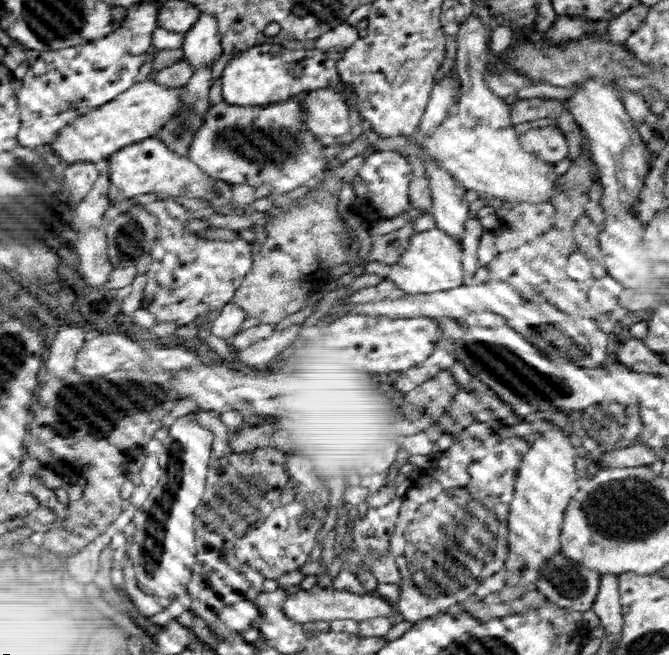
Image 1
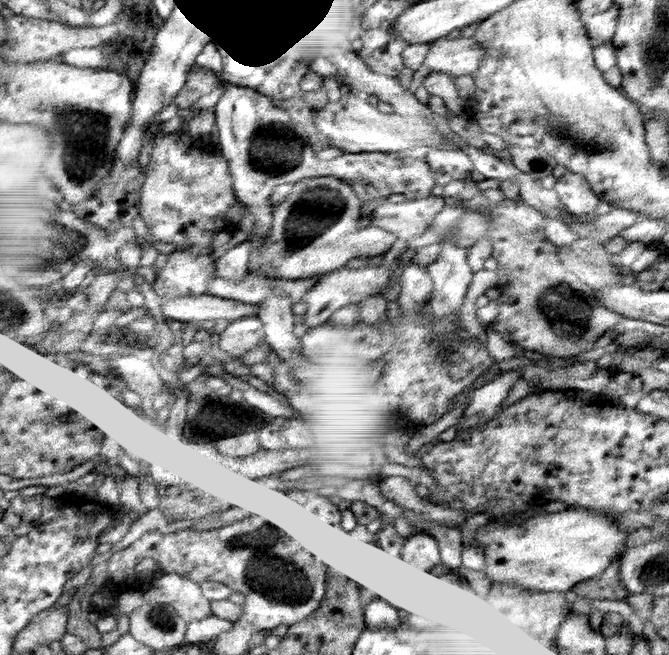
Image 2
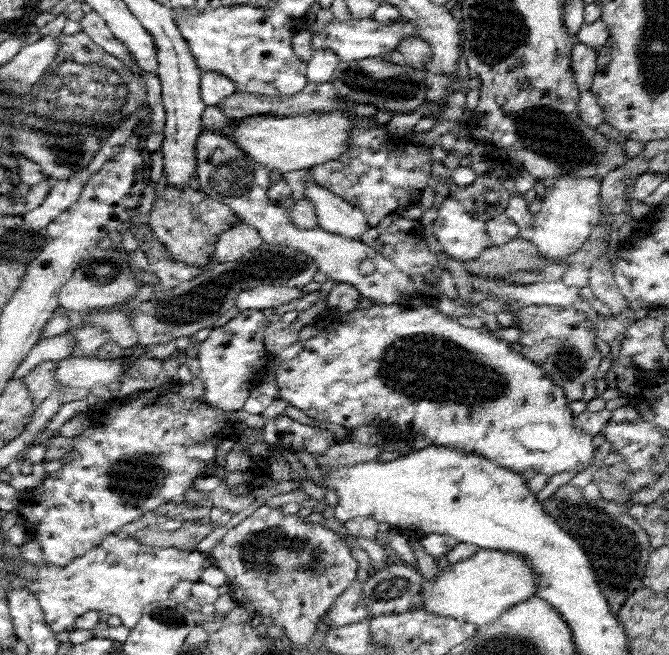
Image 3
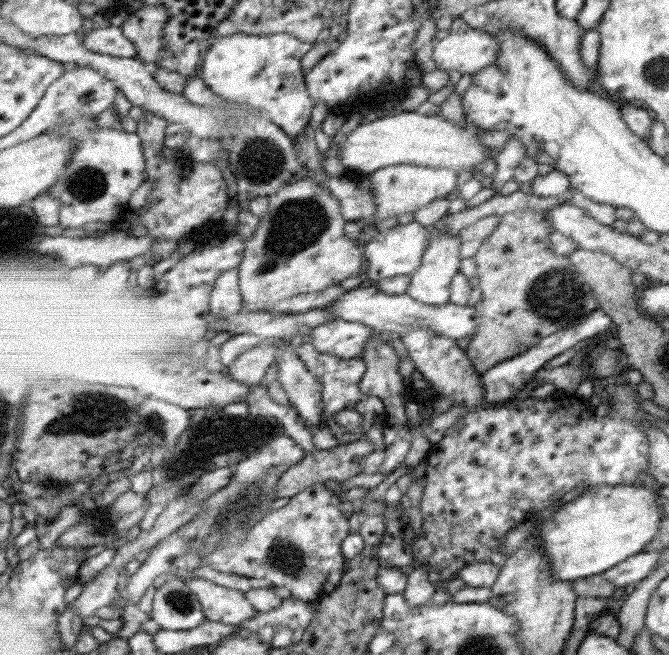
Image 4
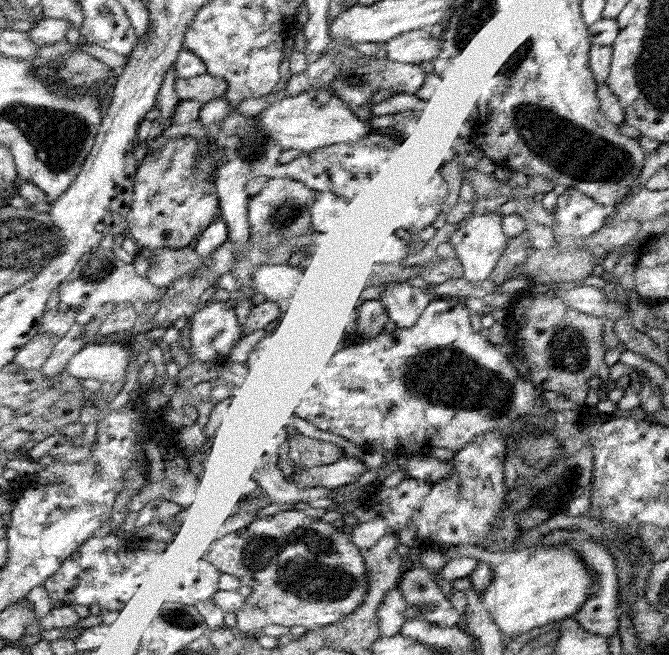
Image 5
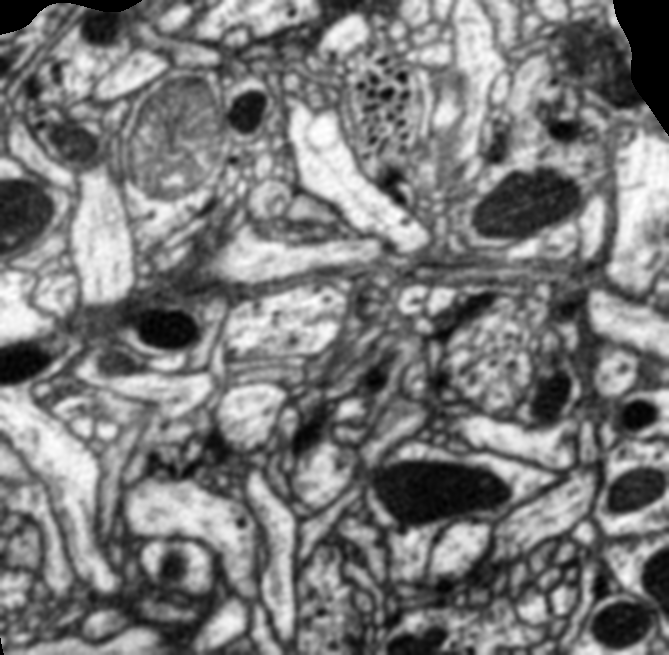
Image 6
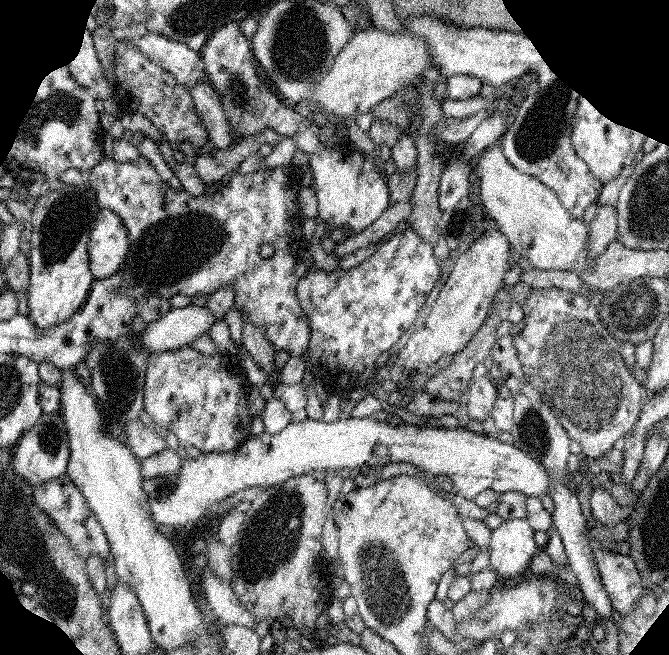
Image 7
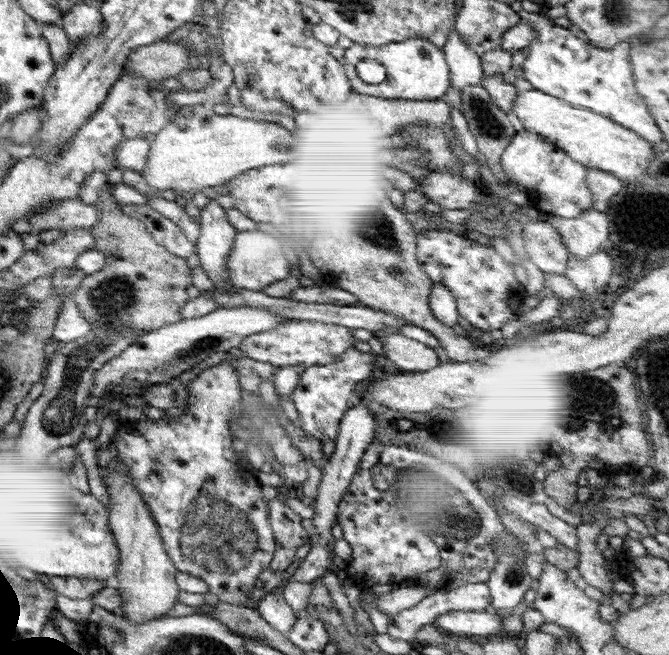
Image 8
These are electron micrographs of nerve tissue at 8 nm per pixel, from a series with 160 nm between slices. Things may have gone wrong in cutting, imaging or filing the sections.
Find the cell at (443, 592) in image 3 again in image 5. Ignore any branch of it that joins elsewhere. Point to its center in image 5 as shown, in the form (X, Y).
(536, 587)

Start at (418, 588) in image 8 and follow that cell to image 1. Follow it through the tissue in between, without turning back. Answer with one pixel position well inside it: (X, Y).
(319, 604)

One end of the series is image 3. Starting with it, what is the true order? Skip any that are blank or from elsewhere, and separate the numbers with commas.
3, 5, 2, 4, 8, 1, 6, 7

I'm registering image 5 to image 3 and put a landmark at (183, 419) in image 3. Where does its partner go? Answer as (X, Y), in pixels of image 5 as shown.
(163, 406)

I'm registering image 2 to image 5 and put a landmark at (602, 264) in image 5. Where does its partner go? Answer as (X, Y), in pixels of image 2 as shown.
(601, 253)

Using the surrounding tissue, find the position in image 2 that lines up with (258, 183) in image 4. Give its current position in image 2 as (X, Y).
(271, 171)

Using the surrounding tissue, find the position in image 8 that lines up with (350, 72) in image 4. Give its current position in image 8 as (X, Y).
(305, 73)

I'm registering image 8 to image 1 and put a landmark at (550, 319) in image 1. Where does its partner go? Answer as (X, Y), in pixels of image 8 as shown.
(118, 319)

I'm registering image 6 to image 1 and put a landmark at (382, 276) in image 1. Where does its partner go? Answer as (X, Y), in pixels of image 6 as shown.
(299, 388)

